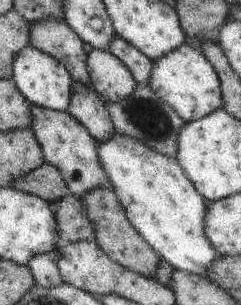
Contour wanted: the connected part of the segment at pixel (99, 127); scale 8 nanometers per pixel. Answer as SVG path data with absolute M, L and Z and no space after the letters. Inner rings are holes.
M72 82L72 98L68 112L95 138L104 142L114 136L114 124L104 106L104 101L93 90L80 82Z

